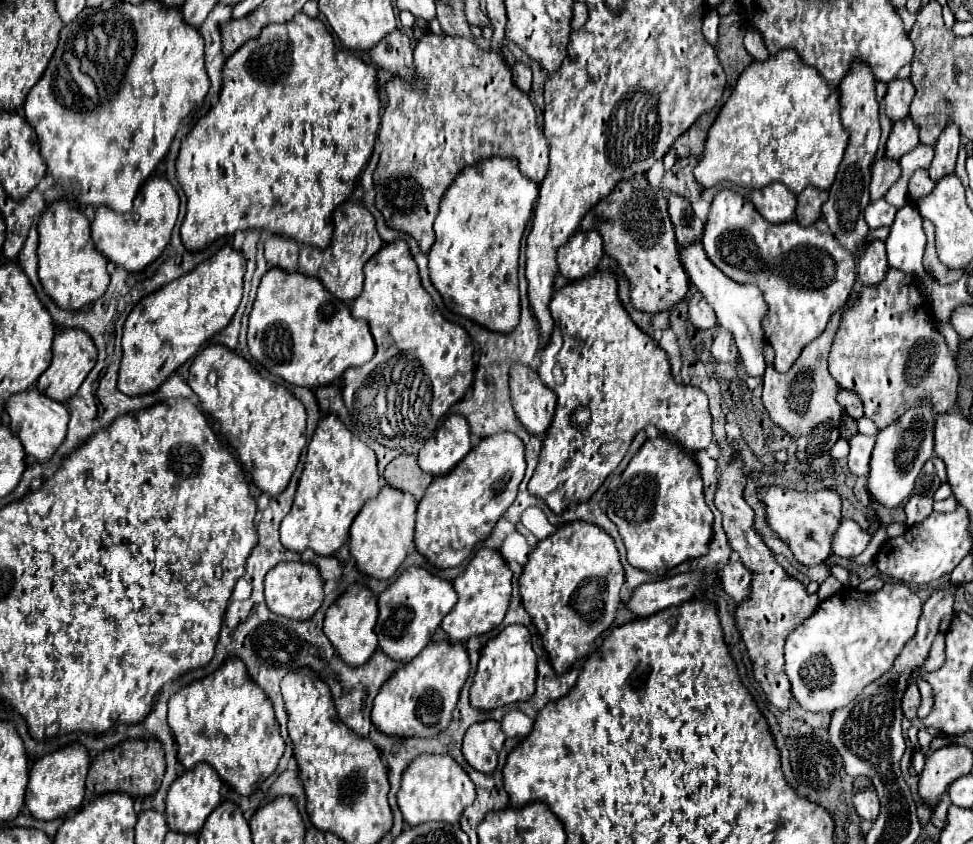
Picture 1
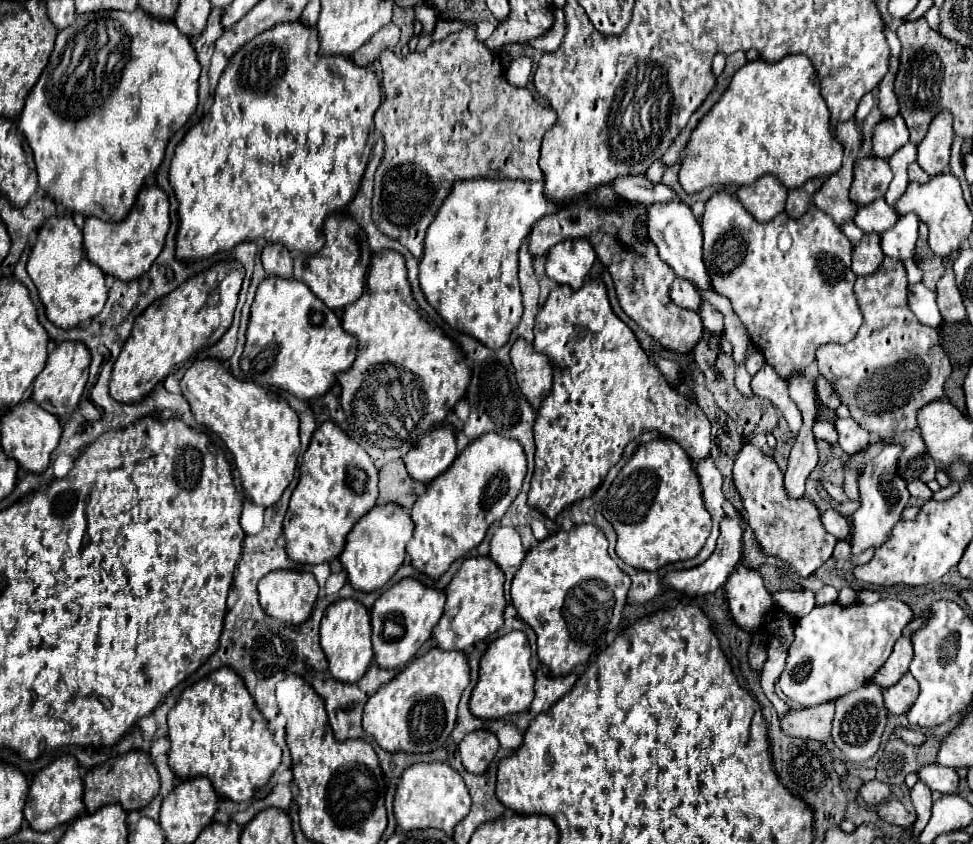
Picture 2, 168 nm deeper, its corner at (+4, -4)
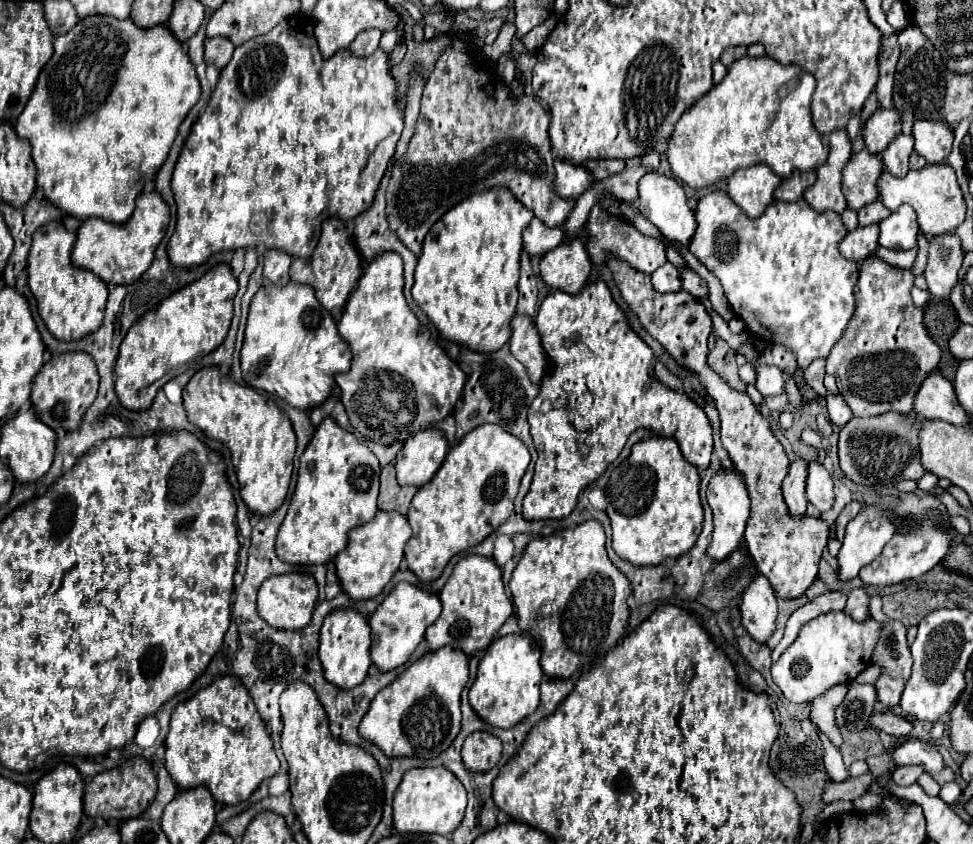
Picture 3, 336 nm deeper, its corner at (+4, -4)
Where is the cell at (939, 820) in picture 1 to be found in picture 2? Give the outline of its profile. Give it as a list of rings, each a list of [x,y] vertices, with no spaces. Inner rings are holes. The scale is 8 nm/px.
[[[887,802],[885,806],[881,806],[881,808],[877,810],[877,814],[879,814],[885,822],[895,824],[895,826],[903,826],[903,828],[913,826],[915,820],[917,820],[917,816],[909,814],[909,812],[905,810],[905,806],[899,804],[899,802]]]

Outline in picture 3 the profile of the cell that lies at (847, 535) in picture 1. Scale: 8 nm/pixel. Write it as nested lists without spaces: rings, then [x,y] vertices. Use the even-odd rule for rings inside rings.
[[[819,460],[809,462],[807,470],[809,470],[809,476],[807,476],[807,500],[817,510],[829,510],[833,506],[833,500],[835,500],[831,472]]]

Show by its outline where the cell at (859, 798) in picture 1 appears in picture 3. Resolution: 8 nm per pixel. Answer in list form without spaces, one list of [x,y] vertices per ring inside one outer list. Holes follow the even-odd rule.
[[[901,766],[901,768],[895,768],[891,772],[893,780],[901,786],[909,786],[909,784],[915,784],[917,778],[923,774],[923,768],[921,766]]]

